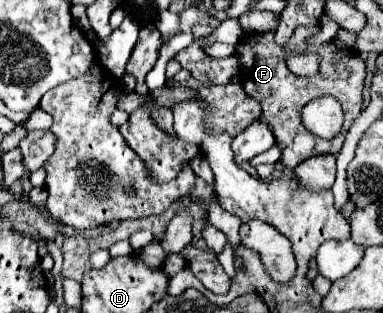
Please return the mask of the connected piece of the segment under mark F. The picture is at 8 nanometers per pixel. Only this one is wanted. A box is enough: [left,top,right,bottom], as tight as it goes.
[239,28,365,168]

